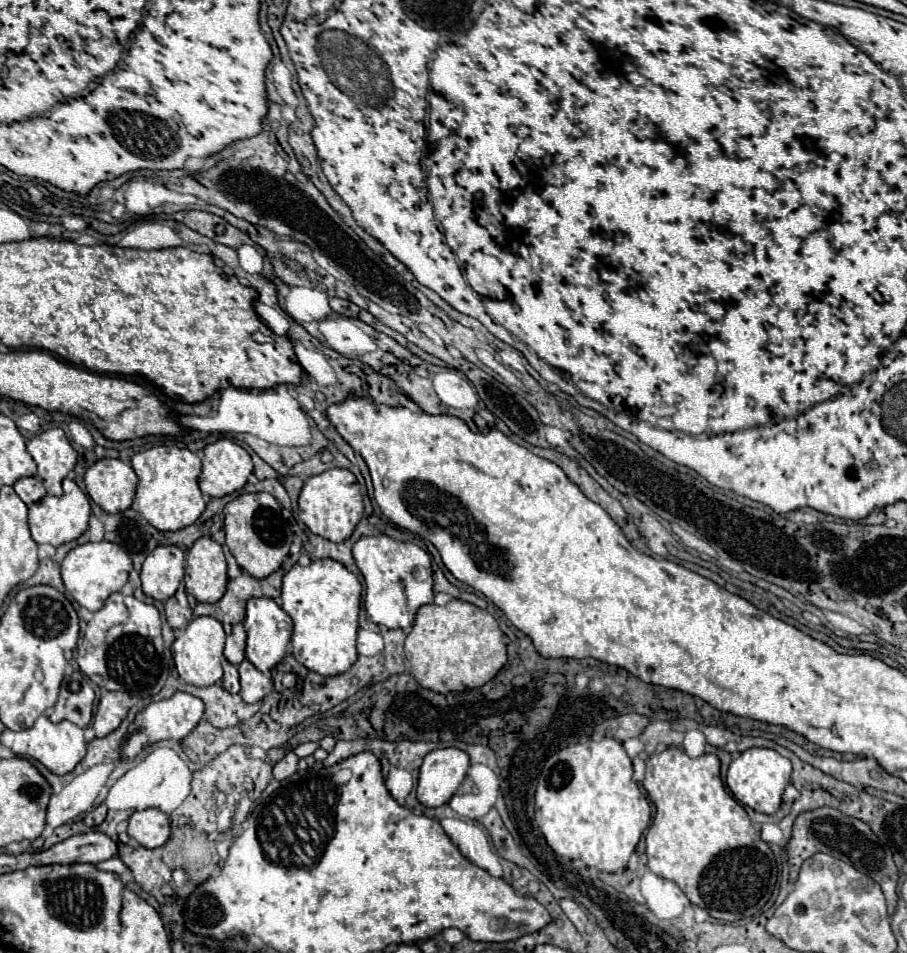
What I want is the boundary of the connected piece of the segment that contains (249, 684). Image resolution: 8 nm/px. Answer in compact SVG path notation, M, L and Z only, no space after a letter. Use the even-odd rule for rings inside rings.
M247 659L239 665L239 677L241 677L241 691L239 691L239 695L247 703L259 703L265 695L269 695L273 691L273 679L269 675L261 673Z

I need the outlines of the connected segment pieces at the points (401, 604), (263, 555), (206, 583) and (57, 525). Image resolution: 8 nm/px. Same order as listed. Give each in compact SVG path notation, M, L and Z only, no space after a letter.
M389 535L361 537L353 547L353 557L367 587L367 619L387 629L411 629L417 609L435 599L431 557L415 543L397 541Z
M241 493L225 505L223 515L227 533L225 545L241 569L257 579L263 579L281 567L293 543L293 531L291 525L283 519L279 501L271 493Z
M211 537L197 539L187 555L187 593L193 595L199 603L215 603L223 597L227 579L223 547Z
M65 479L63 481L63 495L61 497L53 497L47 495L43 497L39 503L33 503L29 507L29 527L31 527L31 535L35 539L35 543L43 545L63 545L69 541L75 541L77 537L81 537L89 525L89 517L91 517L91 503L89 497L77 487L75 481Z

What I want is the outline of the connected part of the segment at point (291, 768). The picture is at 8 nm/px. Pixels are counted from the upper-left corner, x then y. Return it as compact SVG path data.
M289 751L289 753L273 767L273 777L275 777L275 779L287 779L287 777L291 777L291 775L297 771L297 763L299 763L299 757L297 757L293 751Z

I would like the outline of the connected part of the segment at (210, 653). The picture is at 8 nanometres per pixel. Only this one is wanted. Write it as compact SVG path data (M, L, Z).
M195 617L183 631L175 631L175 643L171 651L179 677L185 683L197 687L207 687L217 683L223 677L223 669L221 669L223 645L225 645L225 631L215 617Z

